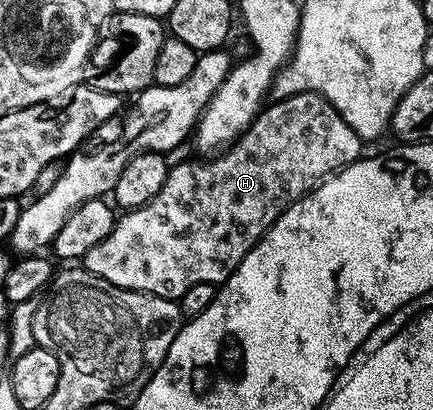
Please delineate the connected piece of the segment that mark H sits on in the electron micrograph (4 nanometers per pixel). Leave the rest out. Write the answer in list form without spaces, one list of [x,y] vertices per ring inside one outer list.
[[[301,93],[267,104],[233,145],[209,159],[187,159],[168,169],[164,187],[139,209],[127,209],[115,220],[110,234],[84,258],[85,272],[108,279],[110,285],[171,299],[181,299],[196,283],[217,286],[227,281],[248,251],[294,201],[306,196],[318,182],[363,156],[364,142],[319,95]]]

